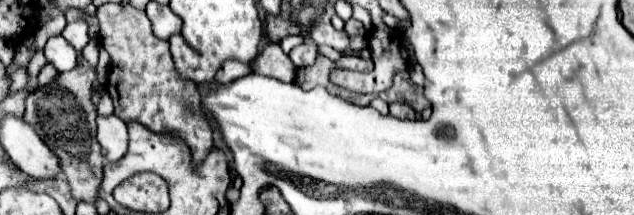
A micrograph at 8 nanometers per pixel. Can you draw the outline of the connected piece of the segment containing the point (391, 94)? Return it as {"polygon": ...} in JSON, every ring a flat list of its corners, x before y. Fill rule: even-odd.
{"polygon":[[406,70,394,74,392,86,390,86,386,92,382,92,380,98,386,100,388,104,392,104,392,102,406,102,406,104,410,104,416,112,422,112,426,106,430,106,428,102,424,102,424,100,418,96,416,86,412,84,412,80,410,80,410,76,408,76]]}

